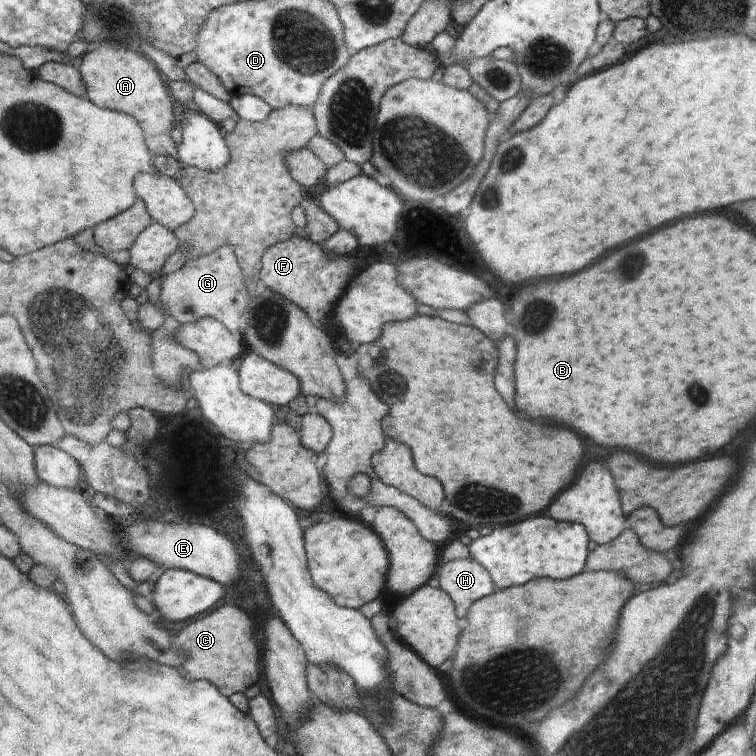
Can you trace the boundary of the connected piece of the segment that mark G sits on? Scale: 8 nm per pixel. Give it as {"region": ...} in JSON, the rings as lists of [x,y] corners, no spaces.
{"region":[[[228,244],[206,256],[187,259],[179,270],[160,277],[160,305],[178,324],[194,324],[200,319],[214,318],[236,335],[240,316],[248,304],[248,294],[239,259]]]}

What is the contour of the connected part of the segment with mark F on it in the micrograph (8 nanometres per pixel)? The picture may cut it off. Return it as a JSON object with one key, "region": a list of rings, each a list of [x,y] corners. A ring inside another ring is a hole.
{"region":[[[292,236],[290,240],[274,244],[264,252],[263,264],[257,278],[270,290],[282,294],[286,300],[291,300],[296,306],[303,308],[312,320],[327,324],[332,312],[336,310],[338,298],[346,294],[350,274],[358,264],[360,263],[354,262],[352,255],[334,257],[323,245],[314,244],[308,238]]]}

